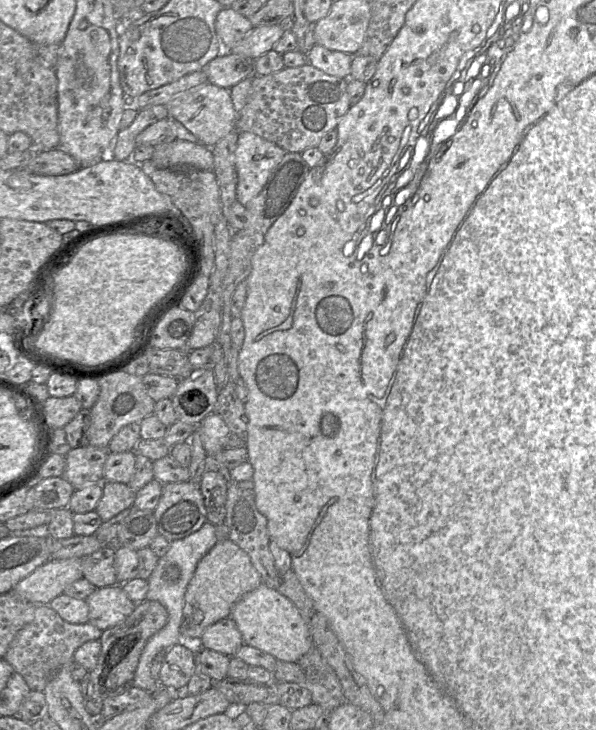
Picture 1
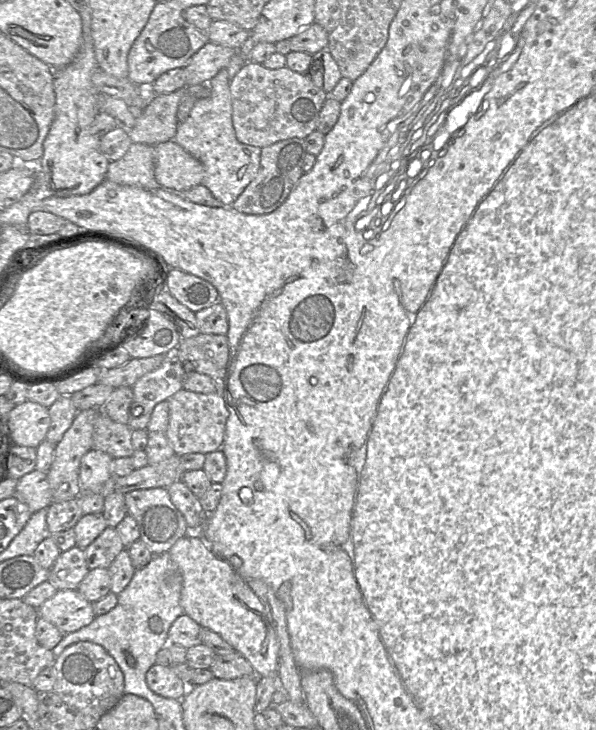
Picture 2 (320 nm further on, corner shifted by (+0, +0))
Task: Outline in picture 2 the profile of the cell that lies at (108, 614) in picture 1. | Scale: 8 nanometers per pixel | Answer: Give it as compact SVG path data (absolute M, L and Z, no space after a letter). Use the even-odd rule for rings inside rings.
M57 590L55 595L46 600L39 608L38 615L55 625L63 634L75 632L87 625L94 619L93 603L83 597L76 590Z

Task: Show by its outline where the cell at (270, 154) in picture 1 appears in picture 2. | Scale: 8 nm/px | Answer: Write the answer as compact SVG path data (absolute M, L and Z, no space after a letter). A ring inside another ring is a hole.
M227 68L221 69L209 82L210 95L208 98L198 99L188 117L177 126L174 141L202 163L205 175L202 185L206 186L213 196L222 202L223 207L231 207L239 195L256 177L261 161L261 149L238 141L232 119L232 98Z

